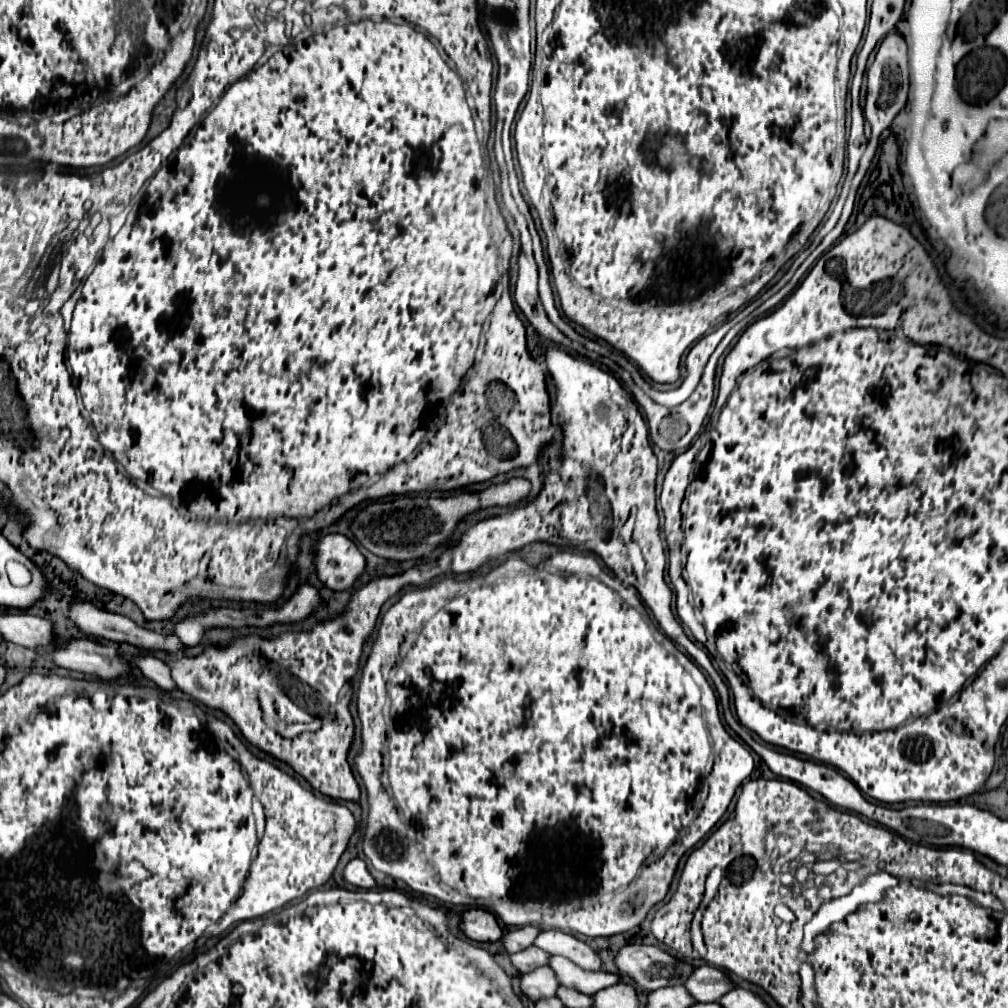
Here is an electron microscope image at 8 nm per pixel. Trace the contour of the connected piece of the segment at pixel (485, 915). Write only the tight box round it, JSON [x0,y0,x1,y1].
[461,908,503,942]

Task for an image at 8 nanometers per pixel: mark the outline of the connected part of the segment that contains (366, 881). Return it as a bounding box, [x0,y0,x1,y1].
[343,858,375,888]

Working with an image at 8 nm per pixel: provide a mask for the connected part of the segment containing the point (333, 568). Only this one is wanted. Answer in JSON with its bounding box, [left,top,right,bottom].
[313,534,365,590]

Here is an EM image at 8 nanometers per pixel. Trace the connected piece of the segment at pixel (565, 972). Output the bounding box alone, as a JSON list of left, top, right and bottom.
[549,956,619,994]

